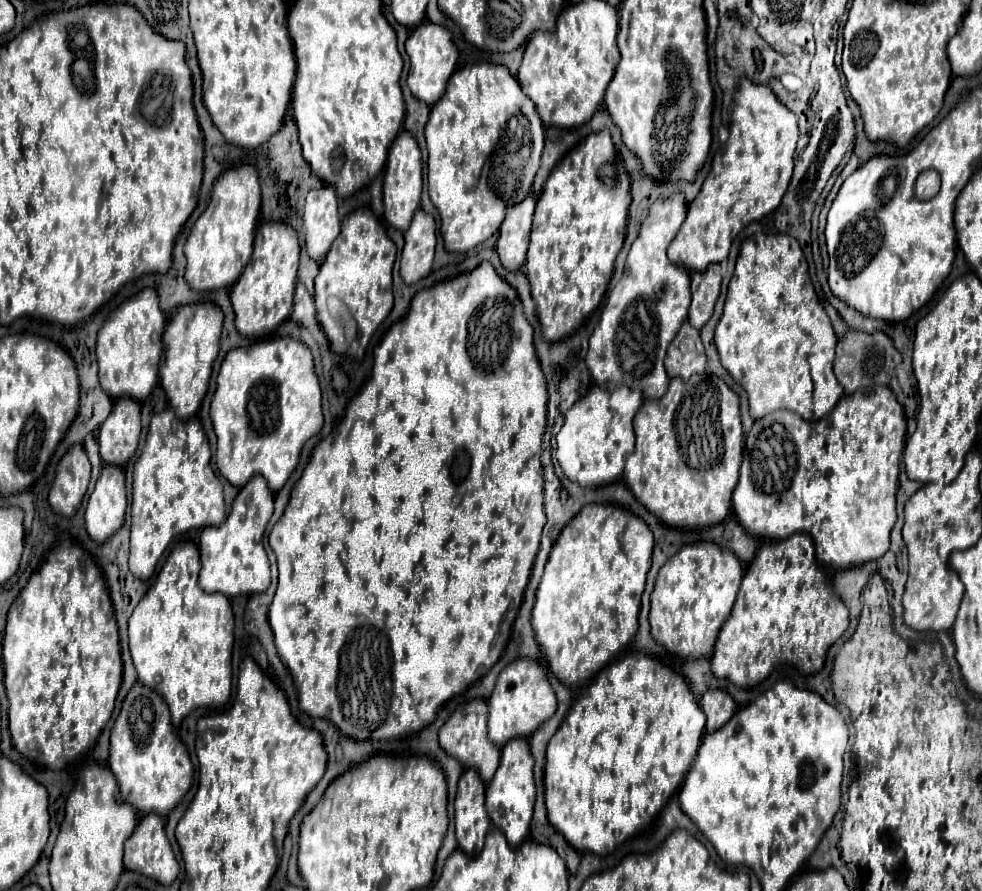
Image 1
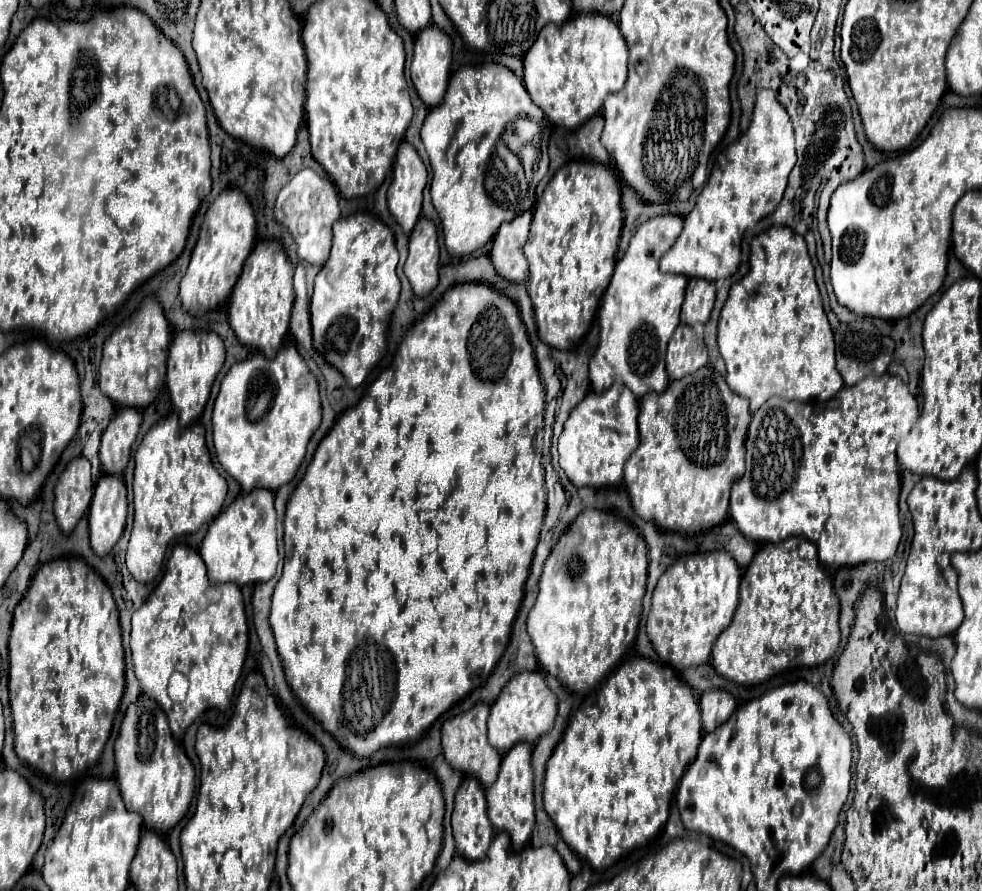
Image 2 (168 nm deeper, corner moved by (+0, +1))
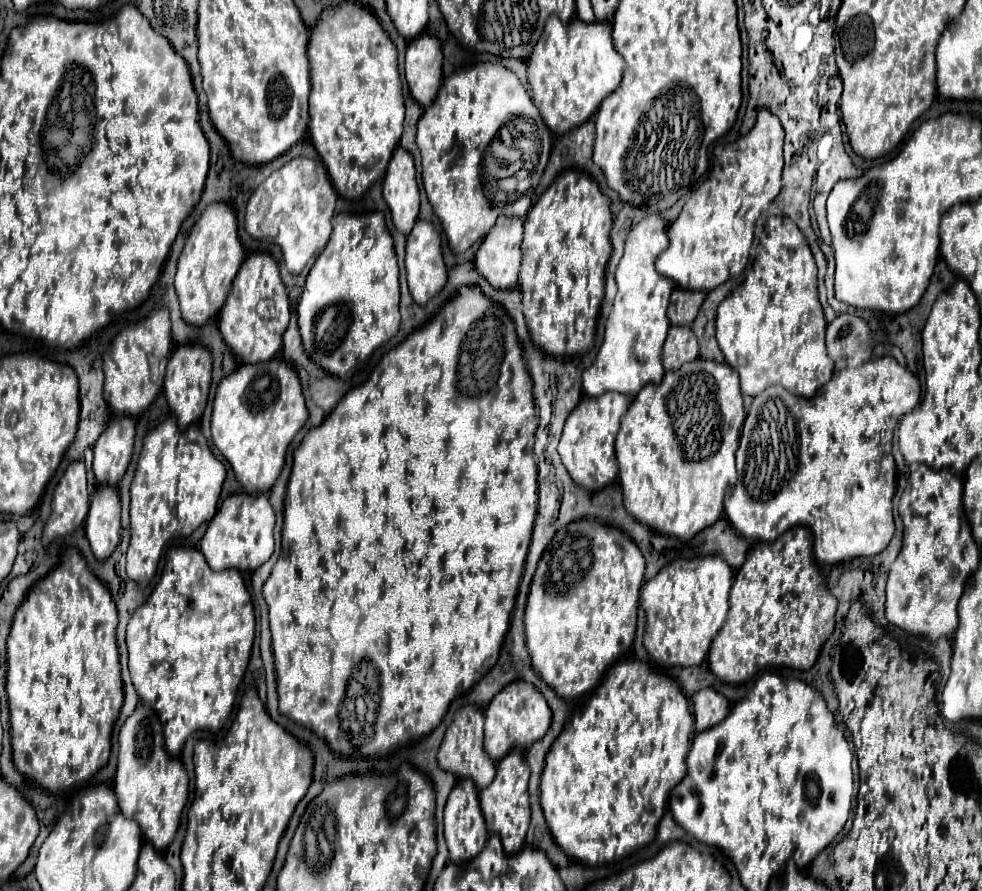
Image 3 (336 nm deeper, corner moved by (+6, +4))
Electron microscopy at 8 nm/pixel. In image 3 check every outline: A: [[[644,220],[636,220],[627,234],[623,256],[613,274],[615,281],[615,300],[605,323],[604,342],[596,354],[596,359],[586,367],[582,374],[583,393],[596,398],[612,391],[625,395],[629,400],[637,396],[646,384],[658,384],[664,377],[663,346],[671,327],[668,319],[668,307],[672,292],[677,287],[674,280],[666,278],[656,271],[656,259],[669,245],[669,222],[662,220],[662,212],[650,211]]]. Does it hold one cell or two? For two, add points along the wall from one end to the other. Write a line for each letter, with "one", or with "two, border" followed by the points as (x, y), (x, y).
A: one

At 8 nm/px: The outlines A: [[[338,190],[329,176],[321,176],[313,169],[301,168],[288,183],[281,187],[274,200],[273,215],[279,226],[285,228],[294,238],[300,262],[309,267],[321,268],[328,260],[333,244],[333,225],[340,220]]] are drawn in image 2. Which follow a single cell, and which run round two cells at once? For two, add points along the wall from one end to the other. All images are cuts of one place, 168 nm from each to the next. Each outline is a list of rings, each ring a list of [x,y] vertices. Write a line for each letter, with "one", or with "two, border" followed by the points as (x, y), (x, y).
A: one

